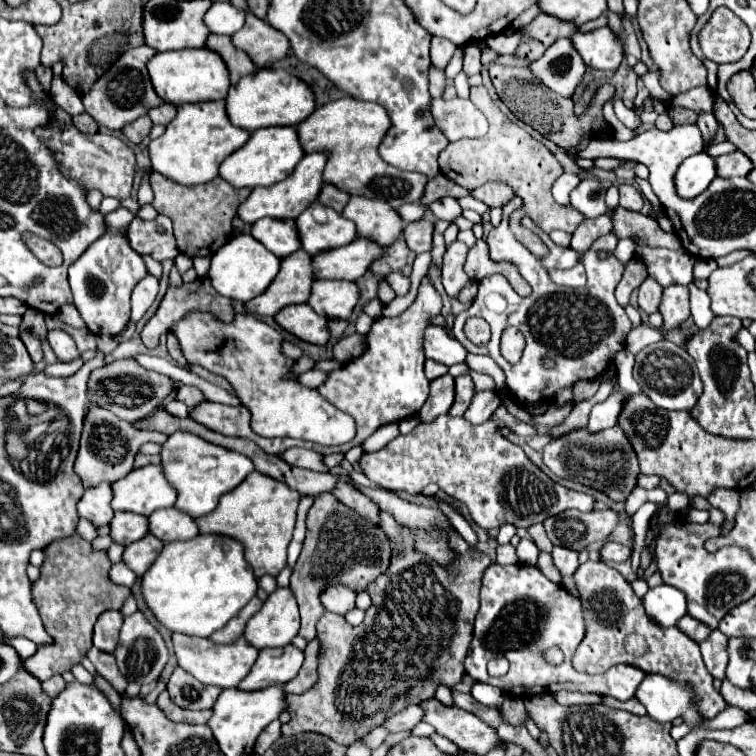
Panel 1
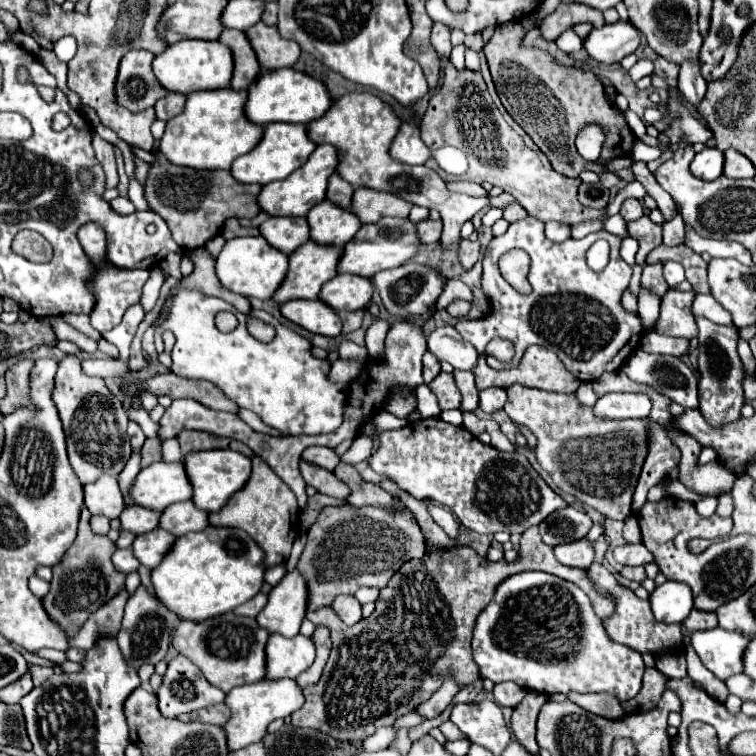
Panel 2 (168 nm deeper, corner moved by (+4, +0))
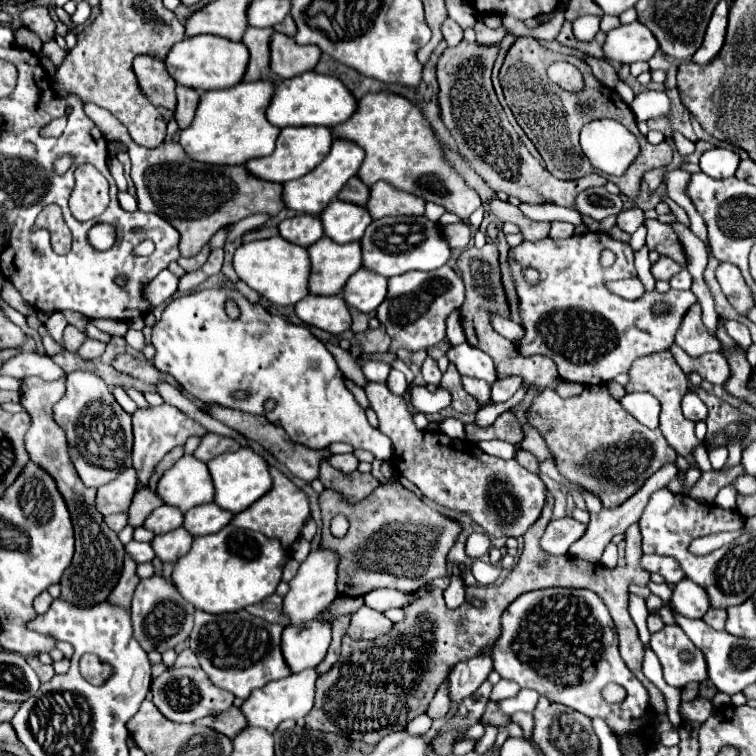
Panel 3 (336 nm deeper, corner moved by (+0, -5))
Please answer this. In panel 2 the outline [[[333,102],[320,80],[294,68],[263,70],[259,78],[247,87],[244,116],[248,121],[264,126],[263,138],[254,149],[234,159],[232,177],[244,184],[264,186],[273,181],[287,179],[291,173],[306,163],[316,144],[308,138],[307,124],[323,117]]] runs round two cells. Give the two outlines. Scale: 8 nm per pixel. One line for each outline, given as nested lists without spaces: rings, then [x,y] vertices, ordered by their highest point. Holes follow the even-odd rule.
[[[294,68],[263,70],[259,78],[247,87],[244,116],[247,116],[248,121],[261,126],[277,122],[311,124],[324,116],[332,102],[325,85],[306,73]]]
[[[269,123],[264,126],[263,138],[257,146],[247,154],[234,159],[229,171],[239,183],[264,186],[273,181],[287,179],[291,173],[306,163],[308,156],[316,147],[316,144],[308,138],[307,124]]]

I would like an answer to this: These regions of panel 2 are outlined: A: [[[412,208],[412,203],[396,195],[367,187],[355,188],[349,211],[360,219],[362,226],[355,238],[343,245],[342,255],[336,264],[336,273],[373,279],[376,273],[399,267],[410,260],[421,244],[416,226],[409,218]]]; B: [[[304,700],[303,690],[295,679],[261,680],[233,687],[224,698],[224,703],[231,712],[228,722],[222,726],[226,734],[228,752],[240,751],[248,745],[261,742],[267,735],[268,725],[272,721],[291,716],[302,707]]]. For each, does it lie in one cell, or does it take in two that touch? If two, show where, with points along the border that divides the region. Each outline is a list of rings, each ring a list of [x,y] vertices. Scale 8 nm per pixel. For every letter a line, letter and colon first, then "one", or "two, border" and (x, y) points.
A: two, border (408, 218), (382, 216), (375, 222), (362, 224)
B: one

